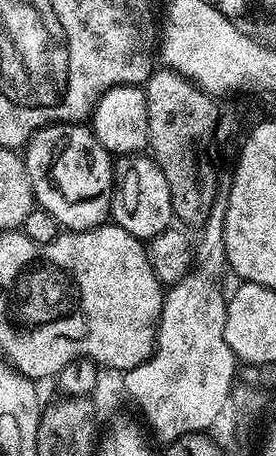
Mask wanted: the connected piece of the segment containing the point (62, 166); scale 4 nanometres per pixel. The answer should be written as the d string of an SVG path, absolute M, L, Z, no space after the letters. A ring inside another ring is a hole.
M51 123L39 129L24 146L28 179L32 179L34 200L66 231L94 229L107 224L110 200L114 194L114 161L112 154L95 139L93 132L82 123Z

